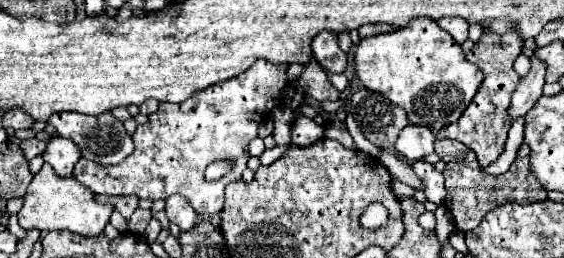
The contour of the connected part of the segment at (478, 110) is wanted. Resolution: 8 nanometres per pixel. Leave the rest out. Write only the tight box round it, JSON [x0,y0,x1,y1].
[437,32,523,166]

